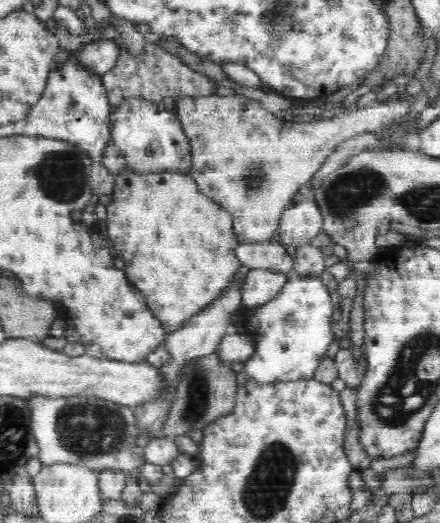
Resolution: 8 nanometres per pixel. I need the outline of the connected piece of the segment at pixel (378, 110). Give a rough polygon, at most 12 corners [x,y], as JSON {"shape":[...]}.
{"shape":[[243,96],[171,109],[187,174],[274,240],[296,192],[345,140],[410,114],[407,97],[296,123]]}

